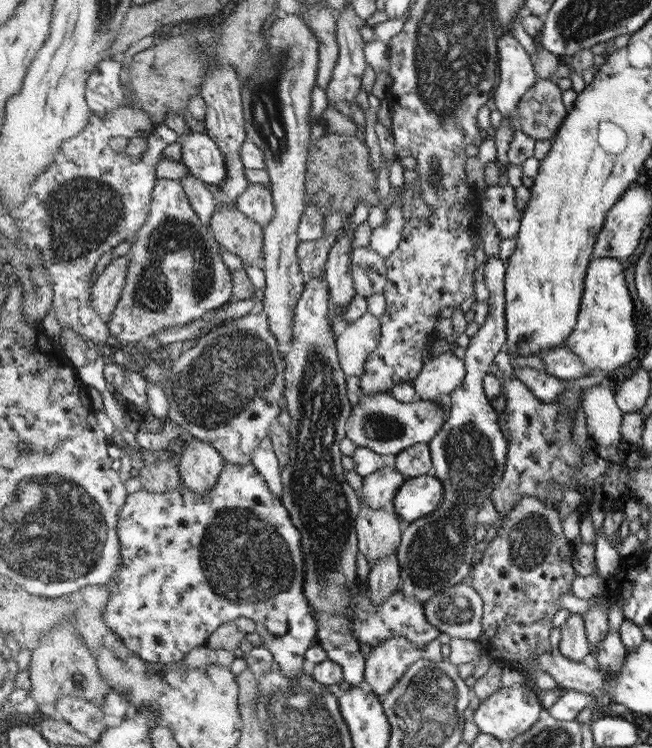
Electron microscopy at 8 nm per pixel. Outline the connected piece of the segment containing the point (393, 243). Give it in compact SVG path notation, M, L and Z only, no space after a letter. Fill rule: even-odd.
M388 206L385 209L386 222L371 230L369 240L369 247L384 258L398 248L405 226L403 213L398 206Z

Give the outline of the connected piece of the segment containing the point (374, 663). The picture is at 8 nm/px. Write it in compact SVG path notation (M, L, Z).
M393 638L380 643L374 648L371 648L368 657L366 658L366 683L370 691L374 692L380 699L389 695L393 688L397 685L398 681L409 668L418 660L429 659L430 661L441 662L443 661L441 654L441 644L438 639L432 643L428 643L426 650L418 650L414 643L410 642L408 638Z

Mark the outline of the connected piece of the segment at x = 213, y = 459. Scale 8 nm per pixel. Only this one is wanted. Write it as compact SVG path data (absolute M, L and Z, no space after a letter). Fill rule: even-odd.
M189 436L183 440L179 469L185 484L194 492L206 494L217 483L225 463L222 455L209 442Z

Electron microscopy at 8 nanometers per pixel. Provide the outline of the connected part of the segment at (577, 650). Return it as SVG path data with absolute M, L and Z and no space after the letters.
M567 613L562 618L561 625L558 652L570 661L584 663L584 658L591 651L582 616L578 613Z

